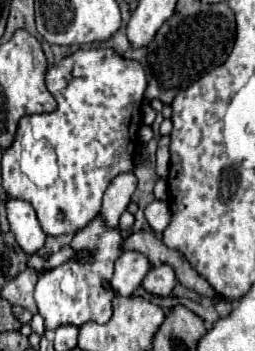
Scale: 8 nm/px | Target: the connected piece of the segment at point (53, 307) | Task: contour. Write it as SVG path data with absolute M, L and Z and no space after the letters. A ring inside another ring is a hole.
M94 217L84 229L80 229L74 239L70 241L70 247L76 251L88 251L88 261L70 259L56 269L44 273L38 277L36 283L36 303L38 311L44 317L46 329L56 329L60 325L76 325L82 327L88 321L94 323L106 323L112 317L112 299L114 291L110 287L110 279L114 273L114 261L122 253L122 233L120 229L110 229L102 221L102 217Z

